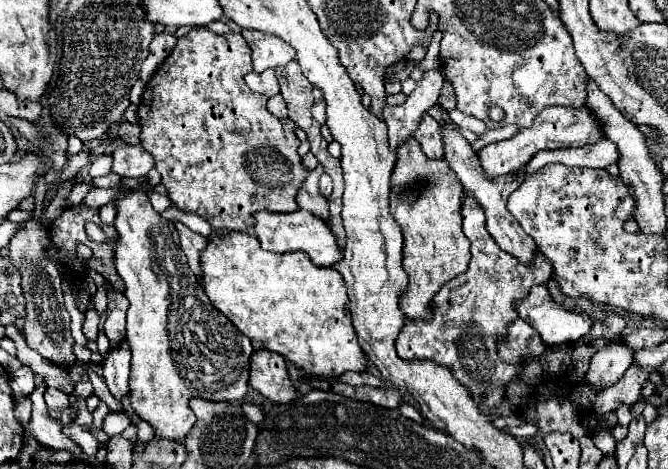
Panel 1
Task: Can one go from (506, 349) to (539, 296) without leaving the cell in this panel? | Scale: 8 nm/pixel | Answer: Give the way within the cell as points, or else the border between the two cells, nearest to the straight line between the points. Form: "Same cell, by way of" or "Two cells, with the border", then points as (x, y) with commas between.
Two cells, with the border (518, 317), (521, 320), (525, 320), (525, 322), (528, 322), (537, 331), (537, 334), (541, 337), (541, 340), (543, 340), (547, 348)

